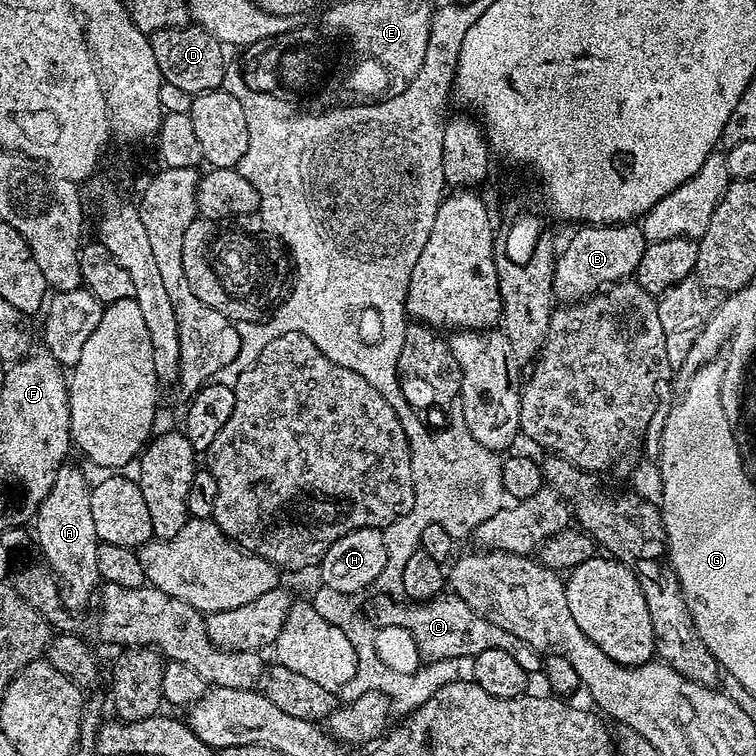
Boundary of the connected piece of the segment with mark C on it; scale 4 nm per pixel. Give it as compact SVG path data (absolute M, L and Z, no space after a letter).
M441 594L433 600L403 602L404 604L395 604L388 599L392 598L384 598L380 604L379 623L408 628L425 661L456 659L460 662L465 659L464 656L475 658L482 654L482 650L506 650L506 654L510 654L510 658L514 658L514 662L518 662L524 672L535 674L541 671L541 653L522 642L522 638L510 634L510 630L502 630L502 626L490 622L490 618L482 618L482 614L470 610L470 606L466 606L466 602L462 602L462 598L455 594Z

